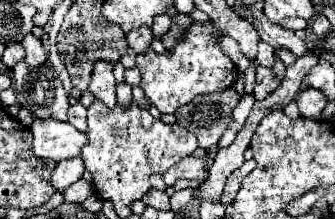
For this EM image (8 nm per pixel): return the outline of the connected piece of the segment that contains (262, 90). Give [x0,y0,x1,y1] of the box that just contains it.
[253,57,285,101]

